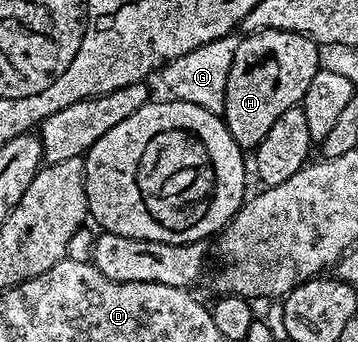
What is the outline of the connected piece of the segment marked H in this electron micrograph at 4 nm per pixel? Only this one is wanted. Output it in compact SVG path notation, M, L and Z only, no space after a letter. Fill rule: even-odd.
M280 29L248 33L240 40L221 114L240 149L254 151L280 115L302 102L309 83L313 83L313 75L321 68L319 52L320 46L311 37Z

